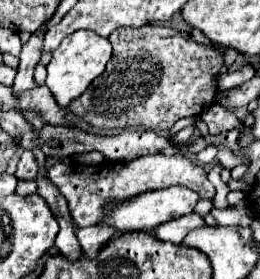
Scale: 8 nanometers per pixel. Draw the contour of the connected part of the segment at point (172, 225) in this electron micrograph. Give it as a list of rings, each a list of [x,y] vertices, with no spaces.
[[[190,213],[186,217],[178,217],[174,221],[166,221],[162,225],[158,225],[158,229],[154,229],[154,235],[162,241],[172,241],[172,243],[180,243],[192,229],[202,227],[204,219],[196,213]]]

